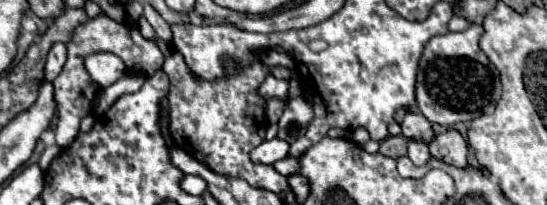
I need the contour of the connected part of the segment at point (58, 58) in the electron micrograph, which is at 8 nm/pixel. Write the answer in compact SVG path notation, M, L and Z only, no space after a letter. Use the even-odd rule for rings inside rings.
M55 43L51 47L51 51L49 51L49 57L46 59L44 79L52 82L59 75L59 71L63 69L65 61L67 61L67 49L65 49L65 45L63 43Z

